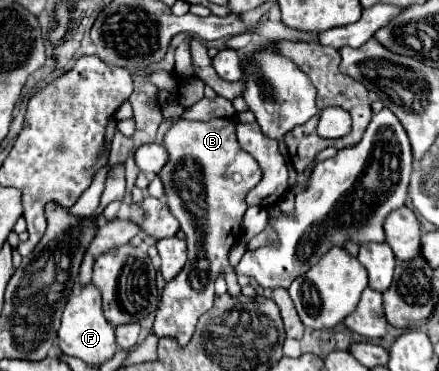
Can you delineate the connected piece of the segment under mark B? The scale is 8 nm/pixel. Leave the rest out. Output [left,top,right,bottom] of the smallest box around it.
[153,119,261,345]

